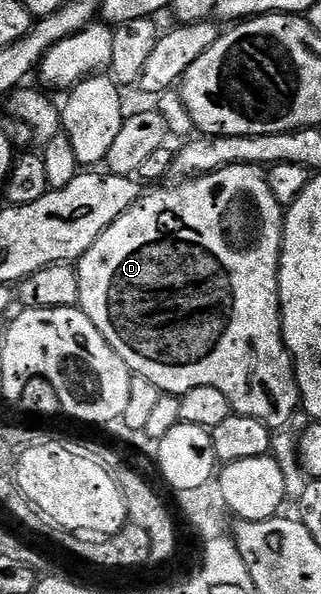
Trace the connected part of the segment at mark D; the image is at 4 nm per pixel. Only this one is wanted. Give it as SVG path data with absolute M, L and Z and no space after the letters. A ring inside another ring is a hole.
M229 165L217 169L214 173L206 173L202 177L191 177L179 180L178 185L170 185L167 189L154 187L151 193L143 192L135 205L130 205L116 223L112 223L88 247L88 251L76 262L80 295L78 305L82 313L92 319L96 331L104 335L104 339L124 359L131 374L148 379L148 383L156 383L163 393L181 395L192 391L192 387L216 387L227 399L233 412L248 415L252 419L260 419L271 431L282 431L300 409L298 380L294 374L294 360L286 350L282 338L282 304L278 294L278 260L282 257L282 222L284 207L276 203L276 195L272 195L272 187L268 187L266 173L256 165Z

